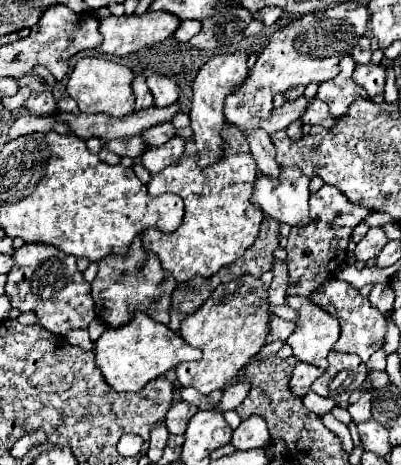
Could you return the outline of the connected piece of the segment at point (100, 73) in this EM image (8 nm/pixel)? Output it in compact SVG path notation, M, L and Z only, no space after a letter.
M85 56L75 64L71 78L67 82L67 92L77 102L81 112L91 112L91 114L103 112L115 118L123 118L135 112L135 96L131 90L133 78L135 76L127 66L121 66L103 58Z

